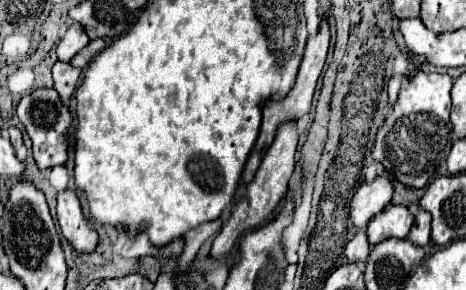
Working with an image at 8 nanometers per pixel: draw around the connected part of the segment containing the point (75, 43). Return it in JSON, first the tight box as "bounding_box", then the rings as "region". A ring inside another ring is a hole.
{"bounding_box":[55,23,89,63],"region":[[[73,23],[73,25],[67,29],[67,33],[61,37],[61,41],[59,41],[57,49],[55,49],[59,61],[69,63],[69,59],[71,59],[77,51],[81,51],[87,43],[89,43],[89,37],[87,37],[87,33],[83,31],[83,27],[81,27],[79,23]]]}

